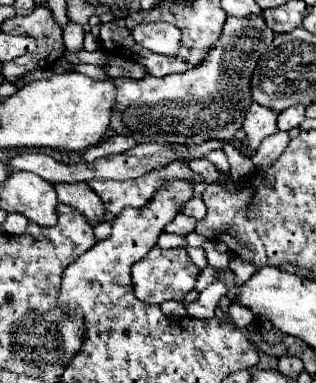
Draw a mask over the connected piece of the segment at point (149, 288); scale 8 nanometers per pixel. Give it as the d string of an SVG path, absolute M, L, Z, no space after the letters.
M152 247L144 259L140 259L132 265L134 293L140 301L146 301L146 303L160 305L168 299L182 301L184 295L194 289L196 279L198 279L198 267L192 263L192 259L188 257L184 247L178 247L178 249Z

